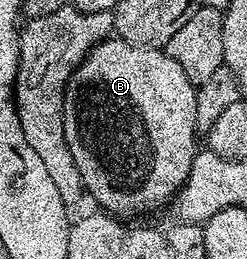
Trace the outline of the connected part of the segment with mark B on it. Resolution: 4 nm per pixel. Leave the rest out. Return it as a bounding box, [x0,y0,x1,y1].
[64,38,196,214]

